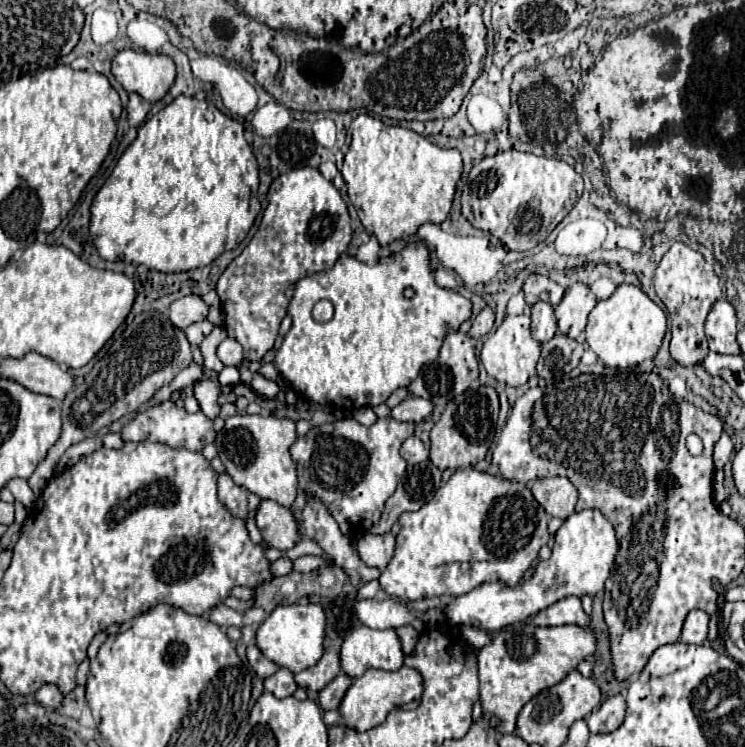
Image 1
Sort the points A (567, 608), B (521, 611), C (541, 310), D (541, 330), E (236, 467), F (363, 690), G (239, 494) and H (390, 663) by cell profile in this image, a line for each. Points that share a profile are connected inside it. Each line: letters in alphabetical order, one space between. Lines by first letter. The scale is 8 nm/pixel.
A
B
C D
E
F
G
H

